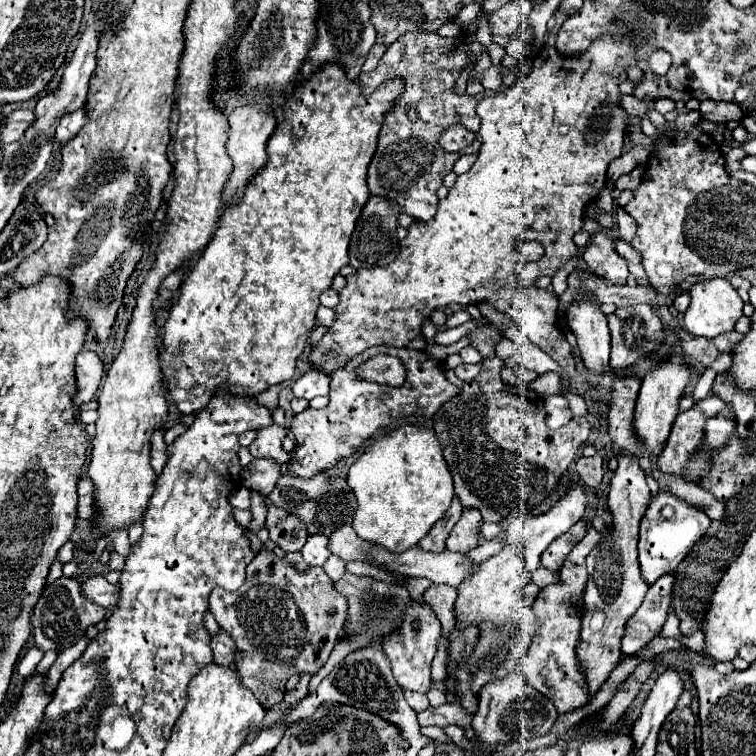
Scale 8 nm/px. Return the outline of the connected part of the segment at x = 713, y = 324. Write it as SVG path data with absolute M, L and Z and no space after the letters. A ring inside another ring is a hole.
M707 279L703 283L697 283L689 289L691 305L683 315L683 329L691 335L703 335L703 337L717 337L727 331L735 331L735 323L739 317L743 317L743 301L739 299L737 291L733 291L733 285L727 279Z

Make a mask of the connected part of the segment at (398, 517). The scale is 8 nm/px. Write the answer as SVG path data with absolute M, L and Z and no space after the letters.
M413 423L397 427L385 433L383 437L377 437L369 447L365 447L361 457L353 461L353 465L349 467L347 481L359 503L353 517L353 527L357 535L361 539L369 539L371 543L383 545L389 551L405 551L409 547L415 547L419 539L427 535L431 525L443 517L455 495L453 479L443 459L437 433L431 427L413 425Z

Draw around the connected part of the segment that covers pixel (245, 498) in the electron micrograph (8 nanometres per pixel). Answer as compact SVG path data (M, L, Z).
M239 487L233 495L231 495L231 505L237 507L237 509L249 509L249 491L245 487Z

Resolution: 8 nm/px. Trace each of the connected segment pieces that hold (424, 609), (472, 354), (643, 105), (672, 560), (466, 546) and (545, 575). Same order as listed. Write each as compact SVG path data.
M409 599L409 607L405 609L401 627L391 631L389 635L383 635L383 639L381 639L381 651L389 659L393 677L401 687L421 691L421 693L425 693L429 689L429 685L431 685L431 677L429 677L431 661L437 653L439 637L441 637L441 621L437 619L433 607L427 601Z
M466 346L461 349L459 355L461 356L461 359L463 359L463 363L467 364L479 363L479 361L483 359L482 355L471 346Z
M623 95L621 97L621 107L627 109L627 113L629 113L631 119L641 119L641 117L647 115L649 103L643 101L643 99L637 99L635 95Z
M659 489L655 497L651 497L647 511L641 519L641 529L639 529L639 563L641 563L641 575L643 579L651 585L655 583L661 575L673 573L677 565L685 559L685 555L691 551L695 541L699 541L705 531L709 529L711 519L707 513L687 501L681 501L675 497L671 491Z
M473 507L463 509L461 519L455 523L455 527L451 529L451 533L447 537L447 549L465 553L465 551L477 547L481 521L483 519L481 519L481 513L477 509L473 509Z
M541 567L541 569L537 569L535 573L533 573L533 583L537 583L537 587L545 587L545 585L549 585L549 583L557 583L559 579L557 579L557 573L555 571L549 571L549 569L545 569L545 567Z

